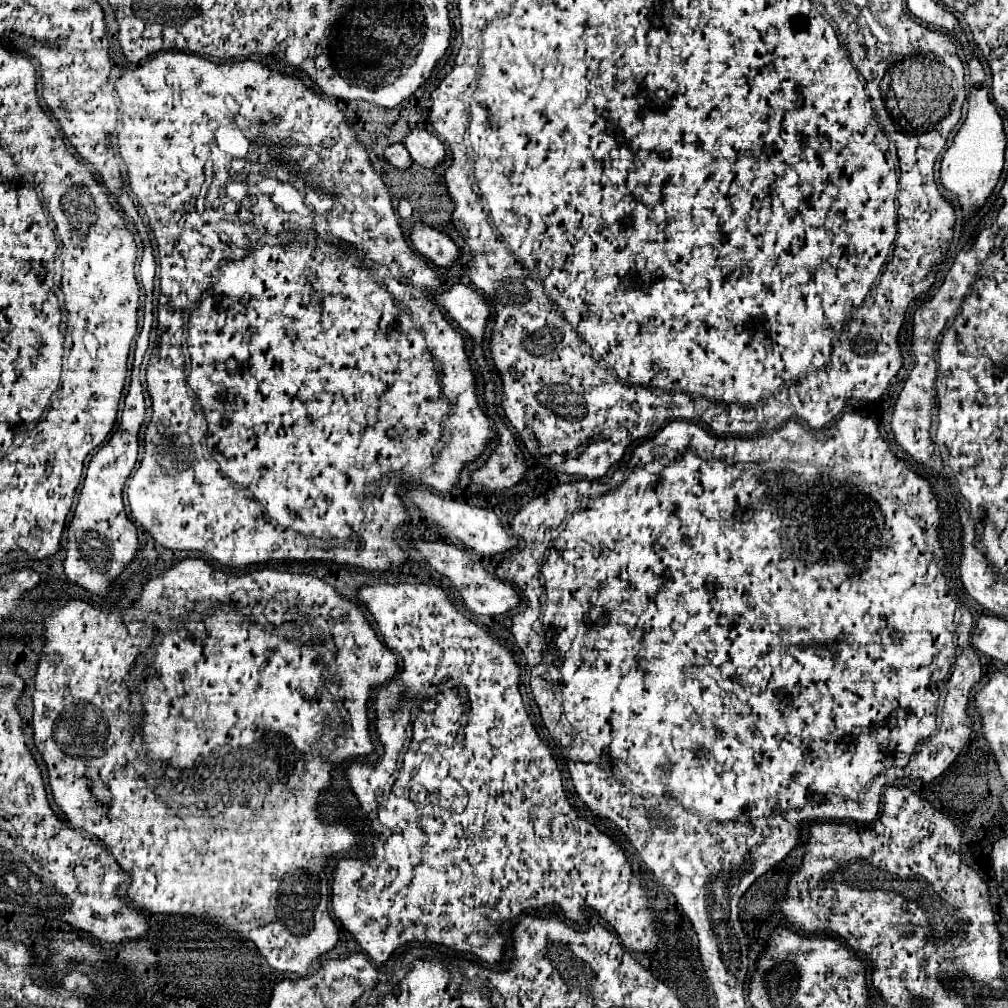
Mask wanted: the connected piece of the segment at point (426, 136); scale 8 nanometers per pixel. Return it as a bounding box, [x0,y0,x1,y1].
[404,129,446,169]

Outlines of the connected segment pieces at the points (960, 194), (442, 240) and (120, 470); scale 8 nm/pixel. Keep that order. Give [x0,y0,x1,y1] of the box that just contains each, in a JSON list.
[[940,57,1006,219],[412,223,460,267],[64,213,156,597]]

